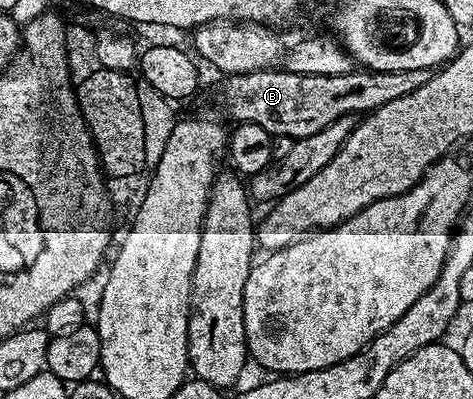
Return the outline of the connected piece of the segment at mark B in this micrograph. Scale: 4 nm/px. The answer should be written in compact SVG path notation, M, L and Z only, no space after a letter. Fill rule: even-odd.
M281 69L244 72L242 75L231 75L222 87L222 107L226 115L238 123L255 123L260 125L269 135L283 135L294 140L312 137L312 133L320 133L320 129L328 129L334 121L345 115L363 116L365 113L380 109L380 105L388 105L388 101L396 101L396 97L404 97L412 93L412 89L420 89L424 81L431 77L431 69L408 69L407 71L372 71L356 69L352 73L340 73L340 77L316 77L288 73Z

